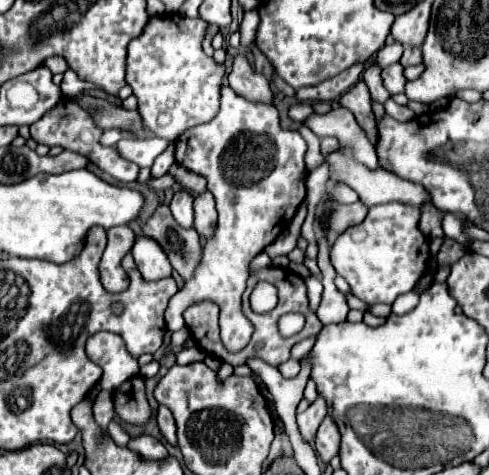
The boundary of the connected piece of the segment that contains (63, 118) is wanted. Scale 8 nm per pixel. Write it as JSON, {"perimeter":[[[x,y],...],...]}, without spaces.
{"perimeter":[[[64,97],[54,109],[50,109],[38,123],[30,125],[30,137],[36,139],[38,143],[44,143],[48,147],[54,147],[54,145],[60,145],[62,149],[68,149],[68,151],[76,151],[76,153],[82,153],[86,157],[90,157],[92,163],[96,163],[102,171],[110,173],[112,177],[116,177],[118,181],[124,181],[124,183],[130,183],[138,177],[138,171],[140,167],[134,165],[132,161],[126,161],[124,157],[120,157],[120,153],[114,149],[114,147],[104,147],[100,143],[100,137],[102,137],[104,129],[100,129],[96,123],[94,123],[94,117],[82,109],[76,101],[72,101],[70,97]]]}

